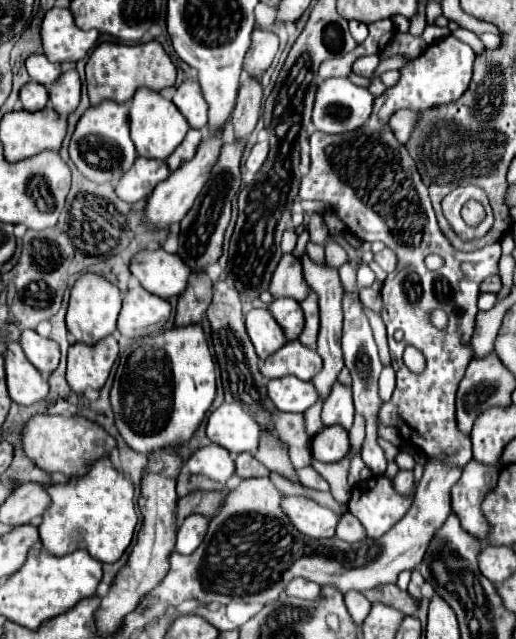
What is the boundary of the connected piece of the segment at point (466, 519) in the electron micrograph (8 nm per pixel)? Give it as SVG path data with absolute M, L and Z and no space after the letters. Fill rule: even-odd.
M470 459L462 469L462 477L452 487L452 511L460 517L462 527L480 541L488 535L488 521L482 515L482 501L498 483L498 467L490 467Z

